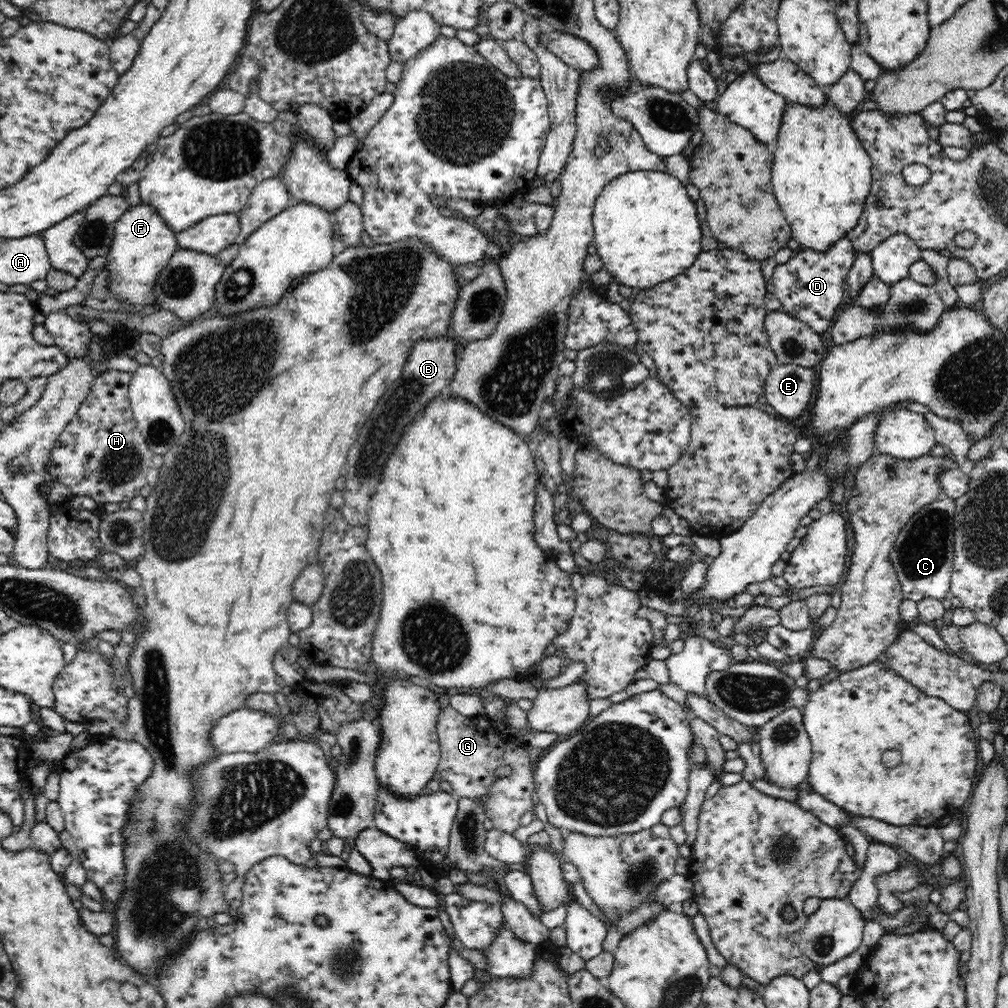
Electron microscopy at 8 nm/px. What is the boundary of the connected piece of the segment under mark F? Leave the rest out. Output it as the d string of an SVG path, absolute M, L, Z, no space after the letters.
M139 202L131 206L115 222L114 240L105 266L112 275L111 280L115 280L109 288L116 297L120 297L118 301L128 301L136 314L141 315L147 303L154 305L156 279L178 250L176 233L151 204Z

